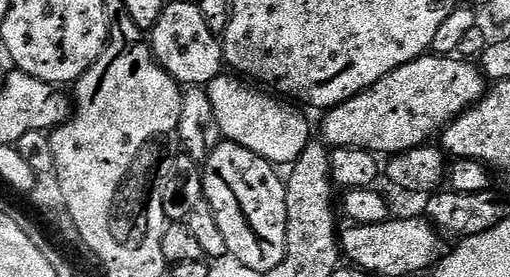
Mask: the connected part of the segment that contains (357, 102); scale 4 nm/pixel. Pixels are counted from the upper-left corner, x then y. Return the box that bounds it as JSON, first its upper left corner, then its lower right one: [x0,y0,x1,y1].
[322,54,488,154]

